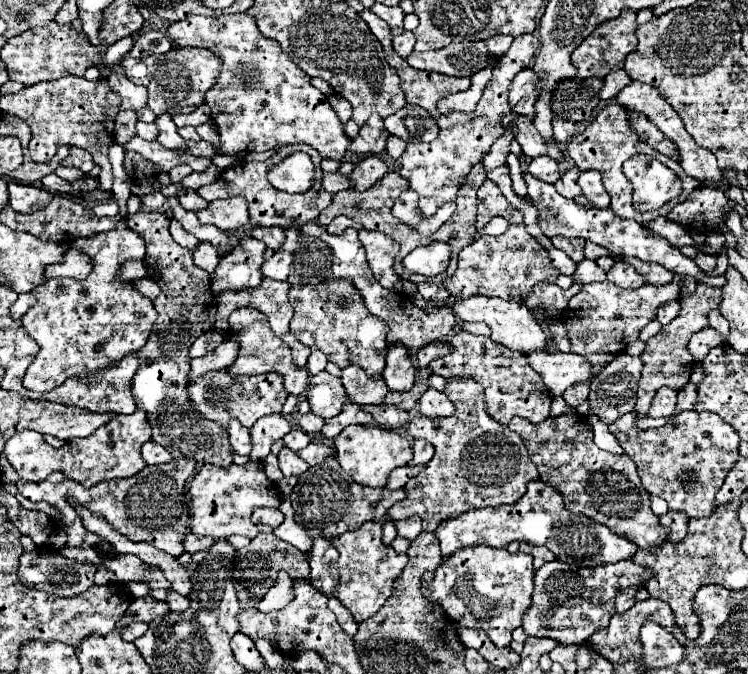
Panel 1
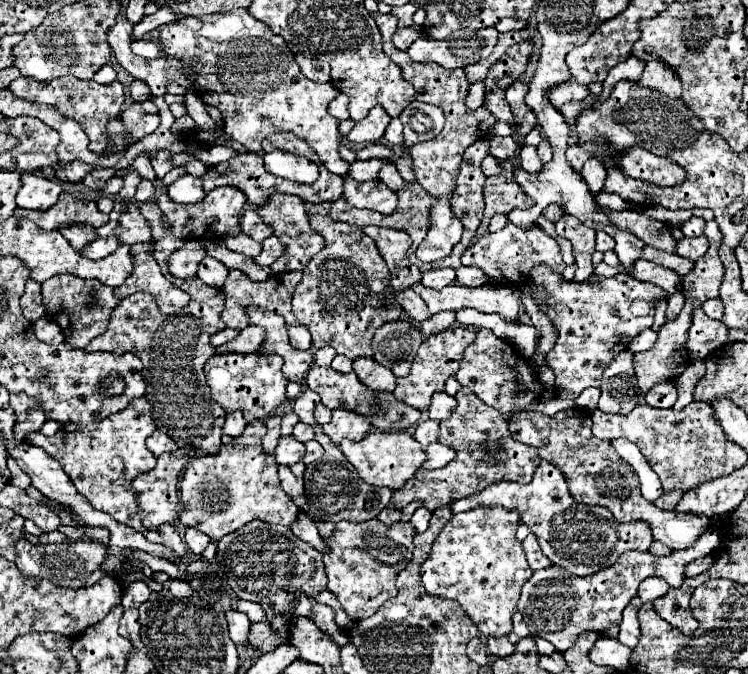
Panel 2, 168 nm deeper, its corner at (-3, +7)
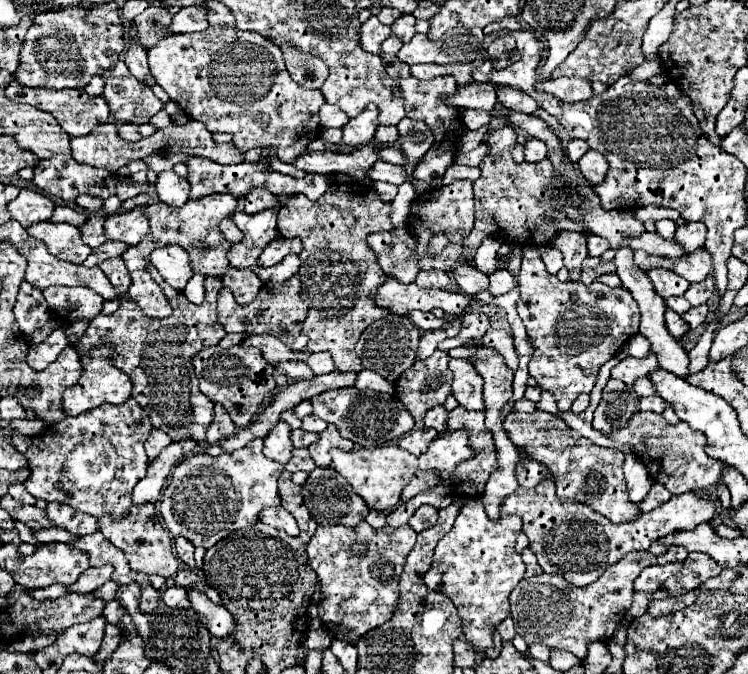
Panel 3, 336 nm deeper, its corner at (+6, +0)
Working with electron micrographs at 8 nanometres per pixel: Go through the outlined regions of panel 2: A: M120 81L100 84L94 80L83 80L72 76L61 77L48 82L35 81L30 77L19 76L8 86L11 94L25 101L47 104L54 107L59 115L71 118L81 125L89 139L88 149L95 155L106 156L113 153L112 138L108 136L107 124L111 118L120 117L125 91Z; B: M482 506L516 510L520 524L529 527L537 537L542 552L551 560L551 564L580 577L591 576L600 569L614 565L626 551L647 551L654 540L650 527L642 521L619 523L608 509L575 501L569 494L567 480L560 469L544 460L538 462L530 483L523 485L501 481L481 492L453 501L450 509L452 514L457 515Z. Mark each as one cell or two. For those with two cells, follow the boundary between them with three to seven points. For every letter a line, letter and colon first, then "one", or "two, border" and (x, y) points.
A: one
B: one

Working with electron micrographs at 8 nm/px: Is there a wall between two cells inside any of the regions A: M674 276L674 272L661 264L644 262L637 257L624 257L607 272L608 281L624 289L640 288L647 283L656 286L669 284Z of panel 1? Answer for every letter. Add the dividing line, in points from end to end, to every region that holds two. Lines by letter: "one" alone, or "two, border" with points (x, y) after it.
A: two, border (623, 261), (641, 273), (648, 282)

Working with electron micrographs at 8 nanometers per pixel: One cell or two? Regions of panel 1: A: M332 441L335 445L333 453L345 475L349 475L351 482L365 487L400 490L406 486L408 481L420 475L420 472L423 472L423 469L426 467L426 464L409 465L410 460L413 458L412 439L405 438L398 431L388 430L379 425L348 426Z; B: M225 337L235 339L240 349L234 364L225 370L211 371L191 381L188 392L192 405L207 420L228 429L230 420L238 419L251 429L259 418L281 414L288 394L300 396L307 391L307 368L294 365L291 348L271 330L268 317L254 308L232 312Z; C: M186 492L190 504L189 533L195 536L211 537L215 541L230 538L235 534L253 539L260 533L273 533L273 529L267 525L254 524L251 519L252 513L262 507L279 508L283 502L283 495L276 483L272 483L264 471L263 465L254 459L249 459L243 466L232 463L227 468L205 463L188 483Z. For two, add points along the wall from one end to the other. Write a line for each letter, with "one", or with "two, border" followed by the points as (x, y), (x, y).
A: two, border (408, 465), (396, 467), (389, 474), (385, 487)
B: two, border (225, 370), (246, 374), (277, 371), (282, 377), (283, 388), (288, 393)
C: one

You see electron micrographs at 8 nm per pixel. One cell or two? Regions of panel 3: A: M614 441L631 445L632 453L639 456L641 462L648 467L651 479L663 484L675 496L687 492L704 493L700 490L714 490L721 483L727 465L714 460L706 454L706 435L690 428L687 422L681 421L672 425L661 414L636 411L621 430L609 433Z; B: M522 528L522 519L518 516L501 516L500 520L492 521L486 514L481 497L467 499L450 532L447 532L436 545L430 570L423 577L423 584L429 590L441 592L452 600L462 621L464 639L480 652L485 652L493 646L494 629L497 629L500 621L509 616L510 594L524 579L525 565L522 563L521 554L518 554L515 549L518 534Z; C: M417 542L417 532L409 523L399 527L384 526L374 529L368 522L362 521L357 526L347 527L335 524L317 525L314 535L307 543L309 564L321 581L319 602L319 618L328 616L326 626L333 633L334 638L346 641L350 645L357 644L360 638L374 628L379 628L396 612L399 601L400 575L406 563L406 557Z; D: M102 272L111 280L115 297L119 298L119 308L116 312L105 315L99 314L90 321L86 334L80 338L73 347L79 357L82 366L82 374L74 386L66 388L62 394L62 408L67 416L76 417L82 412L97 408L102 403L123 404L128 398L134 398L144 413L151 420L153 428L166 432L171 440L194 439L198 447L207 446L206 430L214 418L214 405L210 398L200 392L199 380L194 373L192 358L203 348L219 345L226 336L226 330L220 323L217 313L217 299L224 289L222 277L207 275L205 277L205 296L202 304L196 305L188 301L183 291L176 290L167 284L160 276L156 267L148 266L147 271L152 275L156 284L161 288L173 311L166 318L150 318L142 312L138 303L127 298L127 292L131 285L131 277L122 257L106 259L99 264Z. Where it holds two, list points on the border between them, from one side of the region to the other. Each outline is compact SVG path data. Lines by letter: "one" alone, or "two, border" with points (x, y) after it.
A: one
B: one
C: one
D: two, border (78, 356), (97, 345), (110, 346), (112, 348), (112, 362), (130, 381), (131, 397)

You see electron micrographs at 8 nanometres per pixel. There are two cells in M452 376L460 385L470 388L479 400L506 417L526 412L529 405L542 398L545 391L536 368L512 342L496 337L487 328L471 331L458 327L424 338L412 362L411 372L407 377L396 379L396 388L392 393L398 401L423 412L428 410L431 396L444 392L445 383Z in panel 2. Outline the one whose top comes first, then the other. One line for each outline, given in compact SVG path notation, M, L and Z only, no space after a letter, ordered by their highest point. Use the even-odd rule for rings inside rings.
M464 327L449 328L443 332L424 338L419 346L417 356L412 362L411 372L407 377L396 379L396 388L393 395L398 399L423 412L430 406L431 396L437 392L444 392L445 383L449 377L456 375L466 347L475 340L476 330Z
M487 328L476 330L475 340L463 352L459 370L454 376L460 385L470 388L479 400L506 417L513 413L526 412L529 405L542 398L545 391L539 373L530 365L530 360L527 360L512 342L496 337L493 331Z

